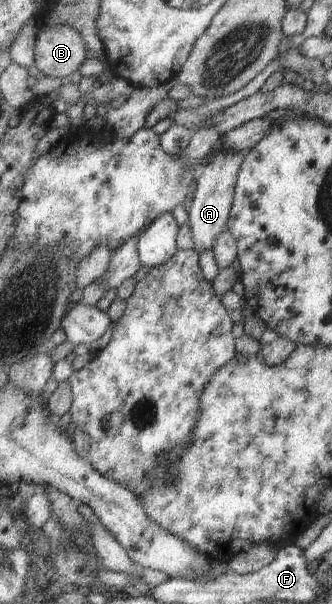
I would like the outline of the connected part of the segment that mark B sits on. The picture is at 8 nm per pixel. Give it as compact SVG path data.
M48 26L39 32L35 47L36 67L44 76L63 78L78 72L84 60L88 59L87 43L80 32L72 26Z

